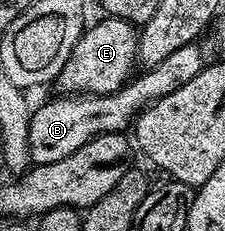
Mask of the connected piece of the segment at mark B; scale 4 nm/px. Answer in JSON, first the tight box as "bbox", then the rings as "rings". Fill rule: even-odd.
{"bbox":[28,42,208,164],"rings":[[[193,42],[176,49],[176,53],[164,57],[164,61],[160,61],[160,65],[145,68],[141,72],[143,75],[141,73],[135,74],[125,87],[121,87],[119,91],[113,91],[111,95],[62,93],[59,94],[59,99],[50,99],[43,107],[35,106],[30,117],[30,128],[28,129],[31,164],[64,161],[64,157],[72,157],[72,153],[76,153],[76,149],[80,149],[89,139],[95,139],[98,135],[103,135],[105,131],[125,132],[149,103],[155,103],[160,97],[168,97],[168,93],[180,89],[180,85],[192,81],[192,77],[196,77],[196,73],[200,73],[206,68],[208,58],[206,59],[205,53],[198,46],[197,42]]]}

